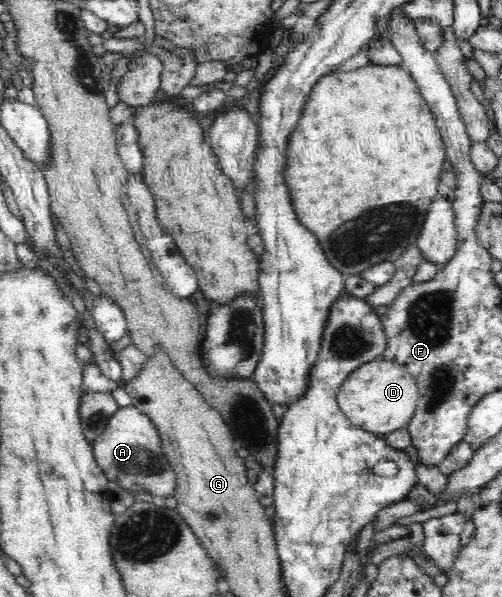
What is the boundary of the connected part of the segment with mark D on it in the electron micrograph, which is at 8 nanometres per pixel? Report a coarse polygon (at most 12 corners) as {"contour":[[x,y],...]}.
{"contour":[[402,366],[358,367],[337,393],[352,425],[407,427],[419,390]]}

